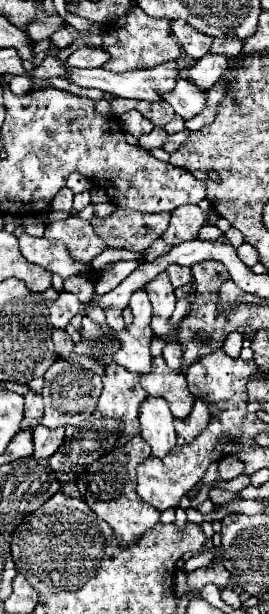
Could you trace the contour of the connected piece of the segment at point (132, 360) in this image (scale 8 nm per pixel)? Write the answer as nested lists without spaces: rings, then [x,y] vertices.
[[[138,288],[132,298],[130,298],[130,308],[132,308],[132,314],[134,314],[134,322],[130,328],[126,330],[120,330],[120,332],[112,332],[108,330],[102,330],[100,324],[92,322],[90,318],[84,316],[82,320],[82,342],[76,344],[76,354],[84,354],[84,356],[90,356],[90,358],[96,358],[100,360],[102,364],[108,364],[108,362],[118,362],[122,364],[124,368],[132,370],[132,372],[150,372],[152,370],[152,356],[150,356],[150,340],[152,340],[152,328],[150,328],[150,318],[152,318],[152,312],[150,312],[150,300],[148,300],[148,294],[144,288]]]

